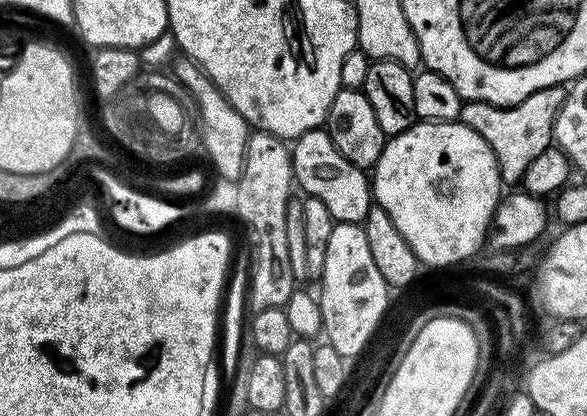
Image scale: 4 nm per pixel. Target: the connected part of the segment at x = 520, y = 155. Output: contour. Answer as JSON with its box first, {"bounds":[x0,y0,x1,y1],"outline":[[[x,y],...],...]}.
{"bounds":[458,87,564,185],"outline":[[[562,87],[537,90],[512,108],[499,108],[489,102],[468,100],[461,106],[458,123],[469,126],[474,132],[481,134],[481,138],[485,138],[499,163],[500,181],[504,185],[518,185],[529,164],[553,144],[554,122],[564,95]]]}

